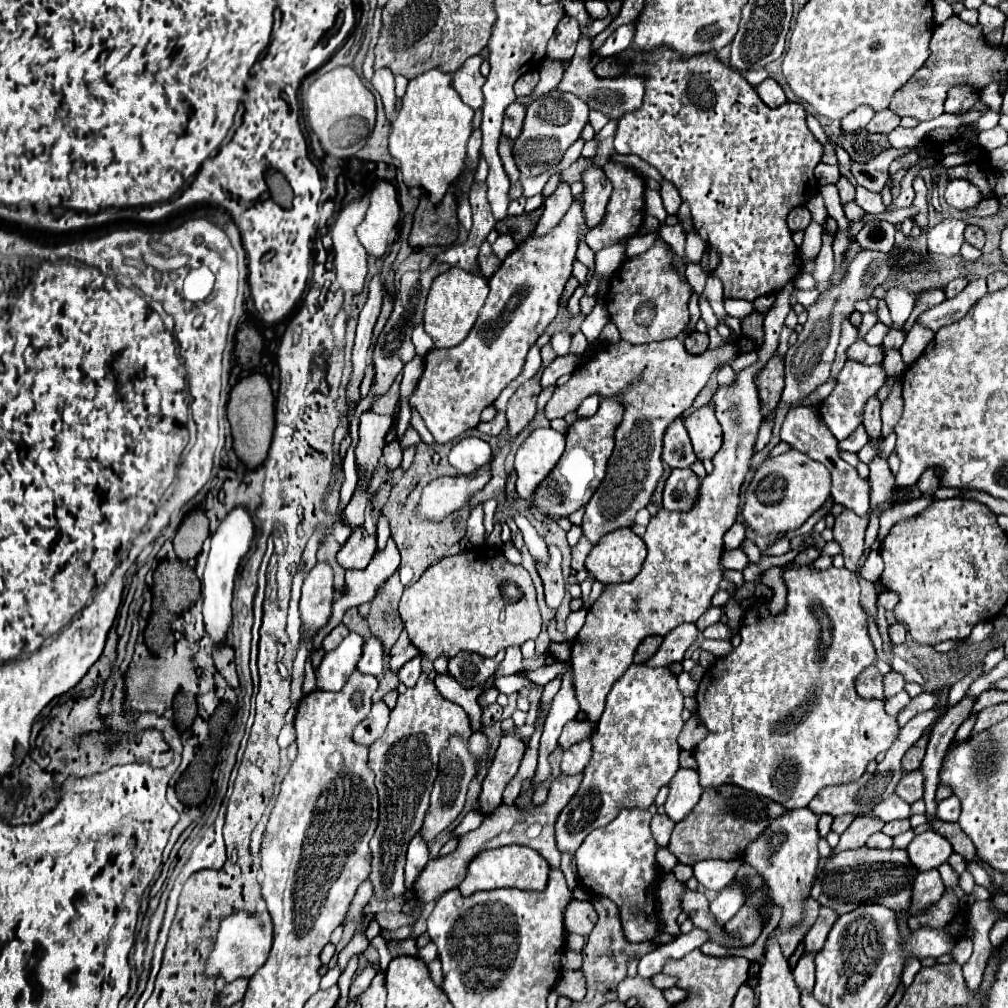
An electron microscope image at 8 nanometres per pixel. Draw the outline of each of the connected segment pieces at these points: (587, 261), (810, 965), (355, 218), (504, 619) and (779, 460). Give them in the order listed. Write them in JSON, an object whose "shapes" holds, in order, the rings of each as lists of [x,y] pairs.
{"shapes":[[[[584,239],[580,241],[580,247],[578,247],[578,253],[576,253],[576,259],[582,261],[586,267],[588,267],[588,275],[586,275],[586,281],[592,281],[594,279],[594,251],[590,251],[584,243]]],[[[802,955],[796,969],[794,969],[794,981],[800,991],[812,993],[814,989],[814,959]]],[[[368,195],[352,199],[336,217],[330,227],[334,241],[334,267],[336,279],[344,293],[356,295],[364,287],[366,279],[366,259],[368,253],[356,237],[356,227],[362,223],[362,217],[368,209]]],[[[486,545],[472,547],[466,553],[446,557],[428,567],[424,575],[404,591],[400,613],[410,641],[430,659],[436,659],[440,653],[454,657],[460,649],[490,657],[510,645],[536,639],[542,627],[536,591],[528,571],[512,565],[502,549]]],[[[790,449],[784,455],[768,457],[754,473],[742,507],[744,523],[762,537],[780,535],[798,529],[814,511],[822,507],[830,495],[831,475],[828,469],[806,457],[804,453]]]]}

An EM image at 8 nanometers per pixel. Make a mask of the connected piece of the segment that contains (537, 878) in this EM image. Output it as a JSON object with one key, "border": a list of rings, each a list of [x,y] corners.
{"border":[[[506,845],[490,851],[482,851],[472,859],[468,865],[468,875],[460,883],[460,893],[462,895],[472,895],[482,889],[498,889],[498,887],[514,887],[514,889],[524,889],[524,891],[544,891],[548,885],[548,873],[550,865],[548,861],[534,849],[524,847],[524,845]]]}

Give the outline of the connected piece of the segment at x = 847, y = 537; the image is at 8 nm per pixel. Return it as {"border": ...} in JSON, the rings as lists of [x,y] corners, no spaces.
{"border":[[[844,509],[834,523],[834,541],[840,545],[842,555],[846,559],[846,569],[856,571],[858,561],[864,553],[864,535],[870,521],[872,509],[868,509],[866,517],[856,515],[852,509]]]}

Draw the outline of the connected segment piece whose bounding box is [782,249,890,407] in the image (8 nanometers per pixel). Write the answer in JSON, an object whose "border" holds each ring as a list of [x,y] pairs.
{"border":[[[862,249],[856,259],[848,265],[846,277],[832,285],[826,293],[822,293],[816,301],[814,307],[808,309],[808,321],[804,323],[804,329],[798,335],[798,341],[790,345],[784,363],[786,363],[786,385],[782,393],[782,401],[788,407],[794,407],[800,397],[806,397],[812,393],[816,387],[820,387],[828,377],[830,377],[830,367],[836,355],[838,347],[838,337],[840,337],[840,323],[842,315],[854,311],[854,303],[860,299],[868,299],[872,291],[882,285],[890,275],[890,265],[888,265],[888,255],[878,253],[878,251],[866,251]]]}

